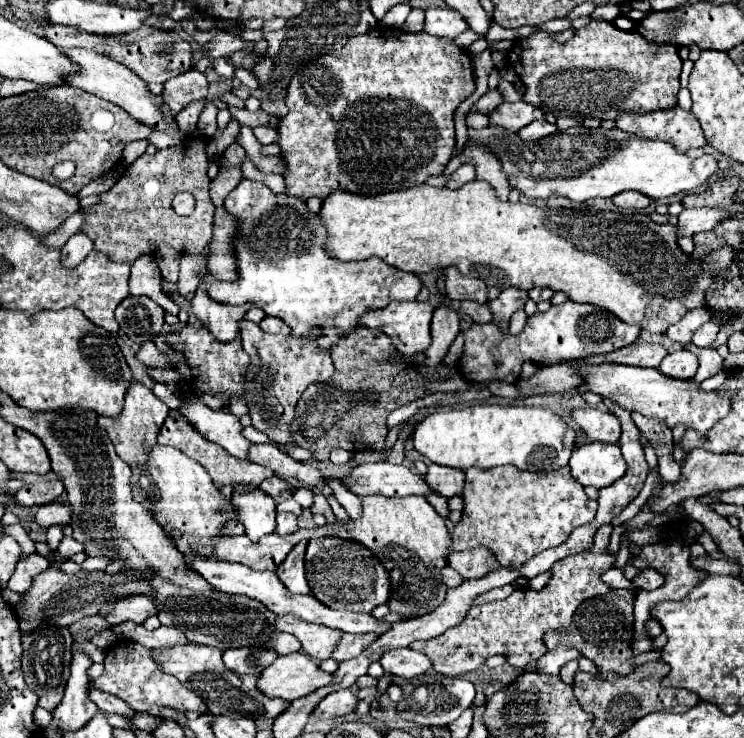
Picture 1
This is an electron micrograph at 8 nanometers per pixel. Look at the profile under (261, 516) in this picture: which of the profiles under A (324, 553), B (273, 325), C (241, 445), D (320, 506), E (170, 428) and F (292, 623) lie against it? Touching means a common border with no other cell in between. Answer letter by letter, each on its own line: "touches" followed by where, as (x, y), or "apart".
A: apart
B: apart
C: apart
D: apart
E: touches (246, 484)
F: apart

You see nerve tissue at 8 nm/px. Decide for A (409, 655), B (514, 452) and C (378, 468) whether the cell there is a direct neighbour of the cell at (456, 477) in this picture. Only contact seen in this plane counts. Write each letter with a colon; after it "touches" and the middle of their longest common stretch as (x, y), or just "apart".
A: apart
B: touches (448, 466)
C: touches (427, 484)

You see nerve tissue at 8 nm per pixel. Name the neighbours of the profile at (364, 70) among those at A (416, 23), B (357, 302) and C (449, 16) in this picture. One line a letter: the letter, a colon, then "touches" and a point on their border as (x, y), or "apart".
A: touches (411, 31)
B: touches (295, 197)
C: touches (437, 35)

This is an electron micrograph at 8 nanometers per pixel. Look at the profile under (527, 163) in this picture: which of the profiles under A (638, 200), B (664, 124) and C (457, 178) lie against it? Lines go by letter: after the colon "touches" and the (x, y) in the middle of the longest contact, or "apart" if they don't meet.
A: touches (635, 191)
B: touches (650, 139)
C: apart

